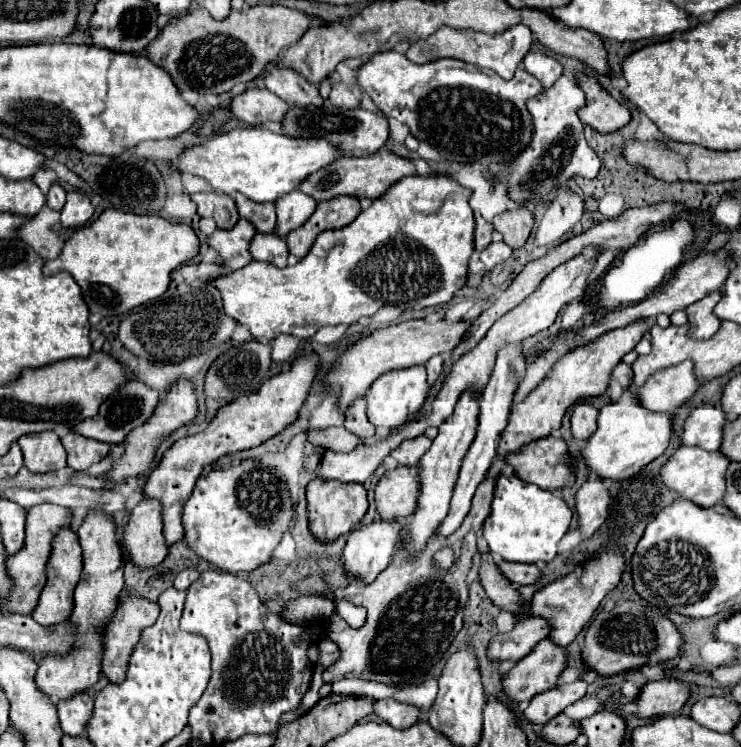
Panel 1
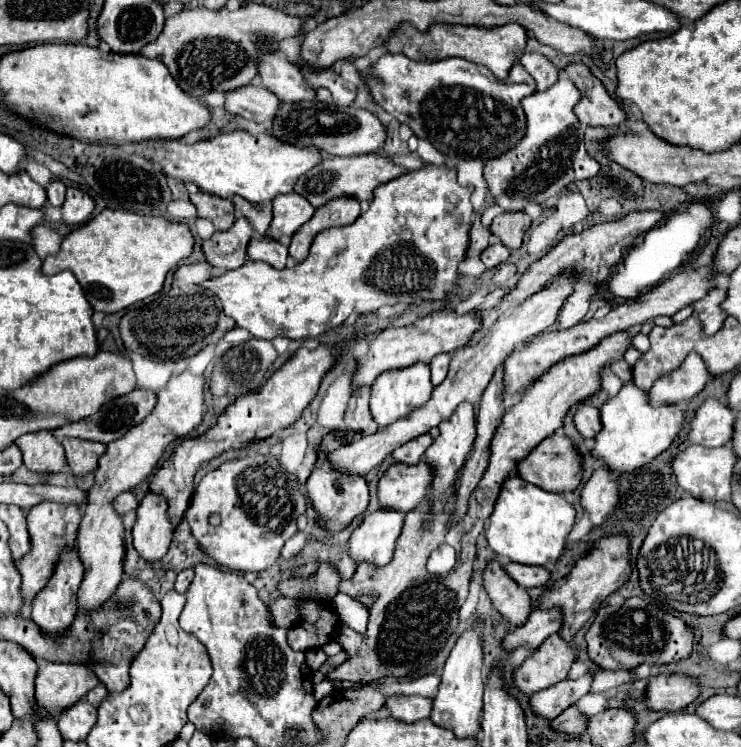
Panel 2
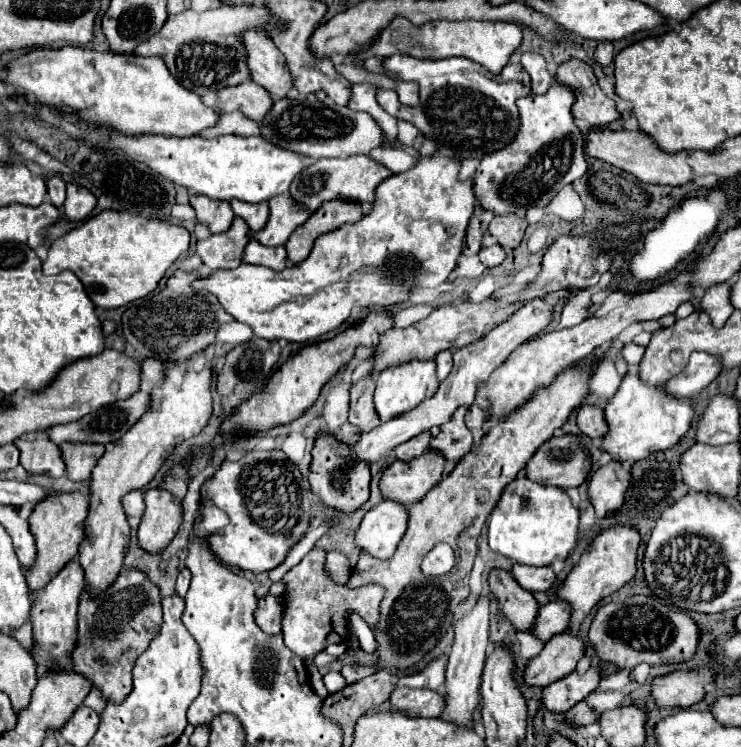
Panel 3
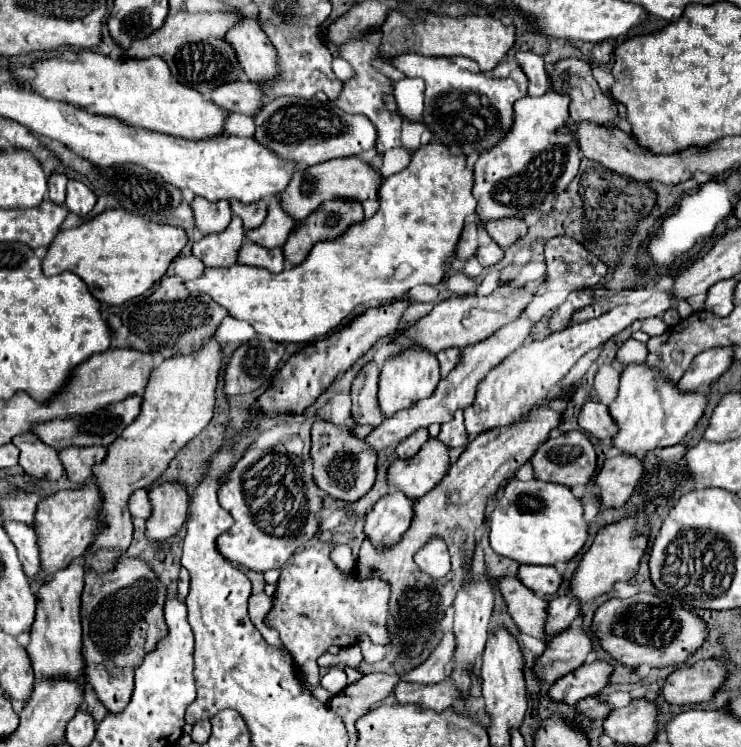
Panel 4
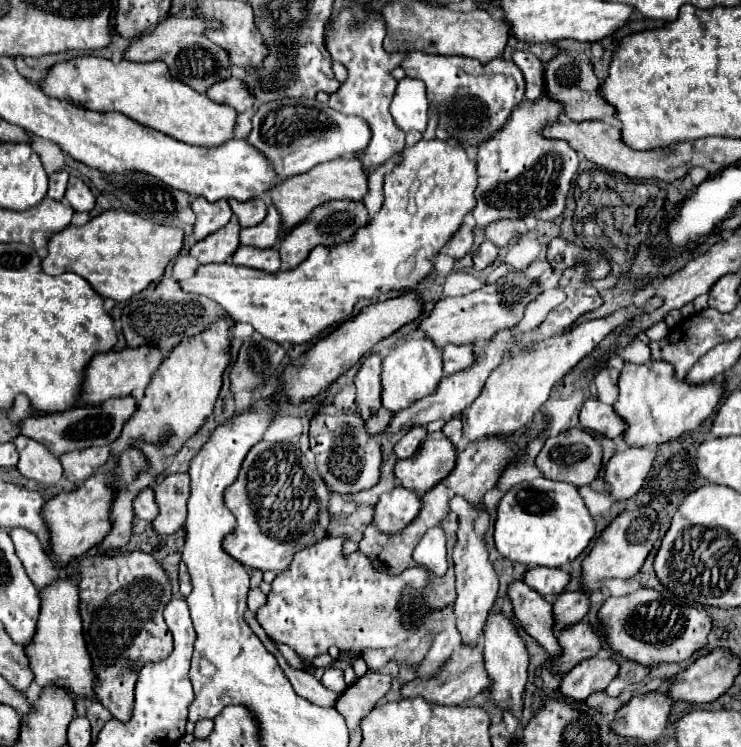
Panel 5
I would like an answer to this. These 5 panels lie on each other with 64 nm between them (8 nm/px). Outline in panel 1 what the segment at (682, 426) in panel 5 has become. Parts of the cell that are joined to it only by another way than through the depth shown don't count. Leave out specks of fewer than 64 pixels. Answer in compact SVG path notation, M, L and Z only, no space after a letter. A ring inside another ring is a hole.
M626 388L616 402L600 408L598 430L588 440L588 446L582 450L590 472L600 474L606 480L624 480L628 476L634 476L636 472L640 472L640 468L656 460L668 448L672 418L674 416L670 412L652 412L640 406L634 390Z

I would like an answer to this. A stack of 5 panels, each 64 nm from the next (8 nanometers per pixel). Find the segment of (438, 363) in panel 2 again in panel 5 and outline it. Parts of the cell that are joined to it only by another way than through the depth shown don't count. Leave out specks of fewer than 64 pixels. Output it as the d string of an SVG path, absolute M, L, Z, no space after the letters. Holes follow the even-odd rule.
M448 344L442 350L442 356L444 356L444 372L446 374L456 374L460 370L470 368L476 362L474 348L476 348L474 344L462 344L462 346Z

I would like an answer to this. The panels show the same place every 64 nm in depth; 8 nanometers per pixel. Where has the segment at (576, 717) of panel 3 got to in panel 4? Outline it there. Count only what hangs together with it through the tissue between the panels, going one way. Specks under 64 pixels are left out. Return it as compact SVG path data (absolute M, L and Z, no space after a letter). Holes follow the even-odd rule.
M588 696L588 698L584 698L580 704L578 704L578 712L582 712L582 714L586 714L588 718L606 718L608 714L610 714L610 710L612 710L612 706L610 704L606 704L606 702L602 702L598 696Z

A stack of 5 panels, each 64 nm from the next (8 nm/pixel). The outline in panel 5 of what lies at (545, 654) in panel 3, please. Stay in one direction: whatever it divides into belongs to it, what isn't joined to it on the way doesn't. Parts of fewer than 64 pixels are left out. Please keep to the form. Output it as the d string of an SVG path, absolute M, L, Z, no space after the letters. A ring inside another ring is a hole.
M578 622L564 628L562 632L558 632L558 640L564 648L564 654L552 662L554 672L570 672L570 668L580 664L582 660L596 656L602 646L600 634L588 622Z

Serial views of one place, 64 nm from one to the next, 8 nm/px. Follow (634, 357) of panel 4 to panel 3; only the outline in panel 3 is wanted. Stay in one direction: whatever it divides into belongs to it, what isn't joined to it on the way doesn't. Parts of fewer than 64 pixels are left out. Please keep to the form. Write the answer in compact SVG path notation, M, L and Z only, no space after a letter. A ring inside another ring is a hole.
M630 342L622 348L622 358L628 362L628 366L638 366L642 356L644 356L644 346L638 346L638 344Z

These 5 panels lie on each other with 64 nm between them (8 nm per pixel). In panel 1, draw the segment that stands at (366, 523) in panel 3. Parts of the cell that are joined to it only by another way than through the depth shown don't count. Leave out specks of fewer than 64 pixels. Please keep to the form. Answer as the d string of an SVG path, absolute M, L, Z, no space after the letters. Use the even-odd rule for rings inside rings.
M376 518L366 526L354 528L348 536L342 560L350 576L360 576L368 584L390 564L398 546L400 520Z

